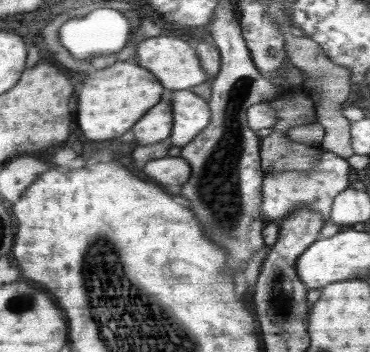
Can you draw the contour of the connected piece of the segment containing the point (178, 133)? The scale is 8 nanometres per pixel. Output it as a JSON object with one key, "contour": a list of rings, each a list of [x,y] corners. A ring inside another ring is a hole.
{"contour":[[[189,89],[166,92],[164,101],[169,100],[174,125],[169,139],[173,146],[183,147],[200,135],[210,123],[210,105],[204,98]]]}

